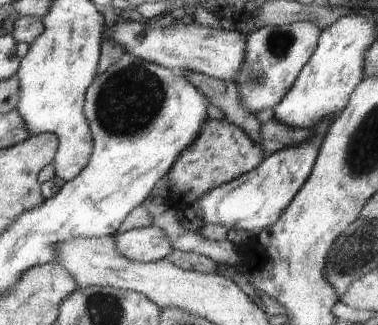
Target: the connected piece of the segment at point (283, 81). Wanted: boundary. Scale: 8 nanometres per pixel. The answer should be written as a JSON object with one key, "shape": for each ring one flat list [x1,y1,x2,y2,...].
{"shape":[[295,22,282,26,263,26,246,36,243,63,234,81,237,84,242,106,255,115,263,109,273,109,291,89,299,72,305,67,315,51,322,31,311,22]]}

